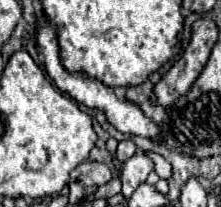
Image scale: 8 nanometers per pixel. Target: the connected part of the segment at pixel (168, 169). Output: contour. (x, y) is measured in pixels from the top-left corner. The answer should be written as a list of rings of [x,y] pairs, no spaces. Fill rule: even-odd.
[[[146,152],[146,154],[148,154],[148,156],[154,160],[154,164],[156,164],[154,172],[156,172],[160,178],[170,180],[170,178],[172,178],[172,166],[166,164],[166,160],[164,160],[160,154],[154,154],[154,152]]]

